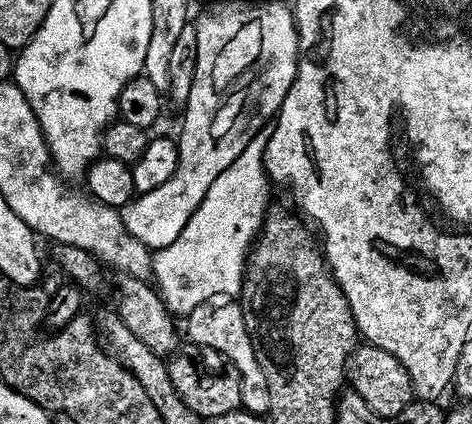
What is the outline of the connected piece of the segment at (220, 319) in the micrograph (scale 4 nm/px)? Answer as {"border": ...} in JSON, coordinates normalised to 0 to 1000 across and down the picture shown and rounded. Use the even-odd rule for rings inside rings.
{"border":[[[456,696],[422,724],[413,724],[396,741],[394,767],[388,776],[400,783],[400,795],[417,814],[436,814],[443,823],[453,823],[460,833],[470,833],[487,851],[492,868],[500,873],[511,892],[511,913],[521,939],[564,934],[561,915],[566,894],[557,894],[557,875],[540,847],[536,811],[523,781],[519,745],[511,731],[508,708],[483,700],[481,696]]]}

